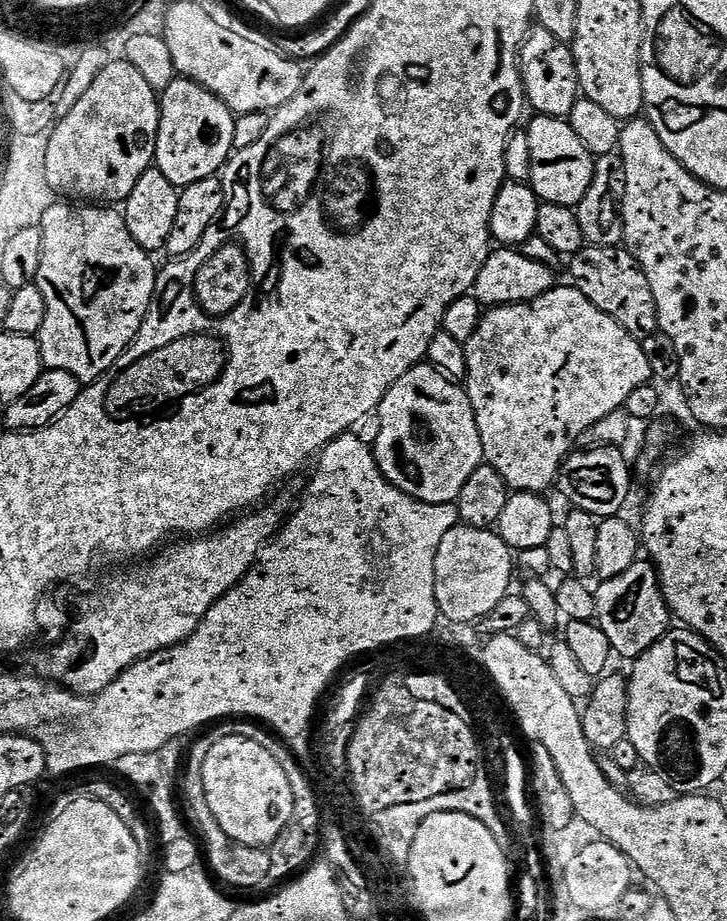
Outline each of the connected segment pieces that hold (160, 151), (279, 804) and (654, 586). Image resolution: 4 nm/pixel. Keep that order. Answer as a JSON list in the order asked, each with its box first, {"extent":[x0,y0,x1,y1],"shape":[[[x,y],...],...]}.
[{"extent":[155,78,236,190],"shape":[[[175,78],[159,93],[160,121],[156,135],[155,167],[173,186],[183,190],[202,178],[217,175],[234,152],[236,116],[196,80]]]},{"extent":[202,736,294,848],"shape":[[[228,736],[213,742],[202,766],[202,782],[218,826],[239,844],[268,848],[278,834],[286,830],[286,822],[290,822],[290,814],[294,814],[290,778],[286,778],[282,766],[278,766],[266,746],[250,738]]]},{"extent":[595,558,670,662],"shape":[[[638,558],[630,570],[618,574],[618,578],[600,580],[595,585],[596,619],[602,634],[610,638],[610,646],[617,657],[625,656],[628,662],[635,661],[654,642],[658,642],[670,630],[670,613],[664,592],[660,589],[660,576],[656,565],[647,559]]]}]

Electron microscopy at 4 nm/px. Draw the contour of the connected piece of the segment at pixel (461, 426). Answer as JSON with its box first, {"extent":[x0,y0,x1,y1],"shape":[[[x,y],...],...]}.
{"extent":[374,362,485,504],"shape":[[[421,362],[390,386],[380,403],[379,416],[380,429],[374,439],[374,451],[378,466],[388,483],[410,498],[427,504],[455,504],[470,474],[474,474],[474,470],[485,463],[482,438],[478,434],[478,422],[474,418],[467,391],[439,368]]]}

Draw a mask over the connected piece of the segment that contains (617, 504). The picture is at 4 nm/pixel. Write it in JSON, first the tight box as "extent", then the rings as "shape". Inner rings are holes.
{"extent":[558,448,632,518],"shape":[[[586,448],[573,451],[560,466],[558,491],[570,498],[573,508],[581,508],[597,518],[618,516],[632,492],[632,472],[619,448]]]}

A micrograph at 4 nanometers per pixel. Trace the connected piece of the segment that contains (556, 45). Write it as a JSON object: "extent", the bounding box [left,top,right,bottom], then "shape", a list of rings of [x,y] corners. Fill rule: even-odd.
{"extent":[518,26,582,118],"shape":[[[536,26],[529,31],[523,46],[520,47],[518,63],[527,107],[533,113],[542,116],[567,118],[570,110],[574,110],[574,102],[582,98],[578,82],[578,66],[574,62],[571,47],[554,38],[550,30]]]}

